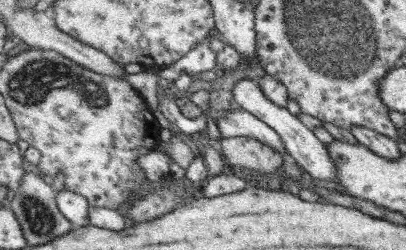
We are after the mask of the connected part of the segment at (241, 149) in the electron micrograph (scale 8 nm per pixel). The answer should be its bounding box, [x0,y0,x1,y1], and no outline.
[221,136,283,174]

